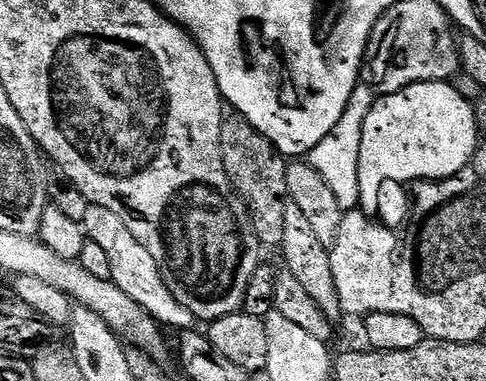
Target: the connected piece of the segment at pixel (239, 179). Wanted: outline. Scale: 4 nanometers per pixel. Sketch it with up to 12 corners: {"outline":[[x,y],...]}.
{"outline":[[222,109],[222,165],[261,248],[285,232],[288,163]]}

